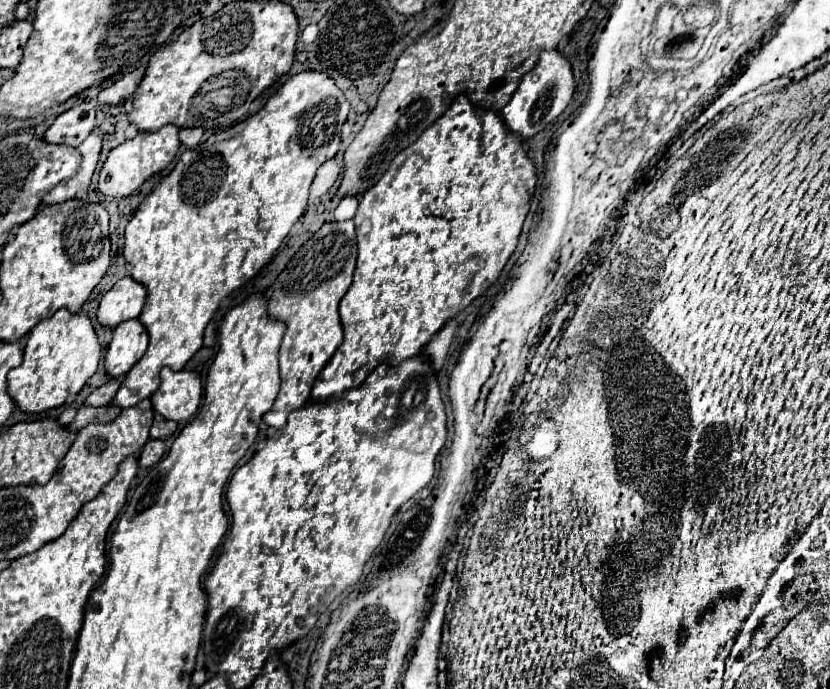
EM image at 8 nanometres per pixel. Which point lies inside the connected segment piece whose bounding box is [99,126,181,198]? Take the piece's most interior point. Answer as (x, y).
(129, 165)

